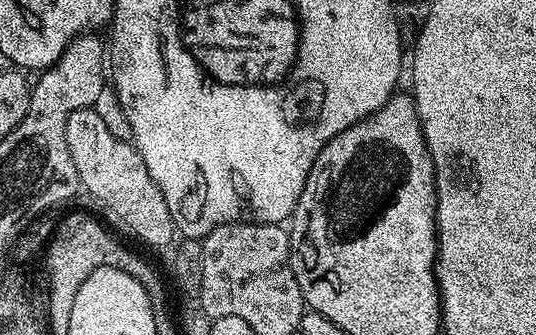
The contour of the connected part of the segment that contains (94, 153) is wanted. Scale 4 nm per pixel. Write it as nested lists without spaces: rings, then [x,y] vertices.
[[[84,106],[75,112],[71,112],[71,116],[67,116],[67,152],[71,152],[71,160],[75,160],[75,172],[77,173],[77,181],[93,198],[98,198],[115,217],[119,218],[137,238],[142,238],[149,246],[165,246],[172,240],[175,235],[175,223],[173,214],[167,208],[167,200],[163,200],[163,192],[151,180],[151,176],[147,172],[147,164],[143,164],[143,156],[137,151],[132,141],[117,138],[111,132],[111,128],[107,128],[107,124],[103,124],[103,119],[99,117],[99,112],[95,112],[93,107]]]

